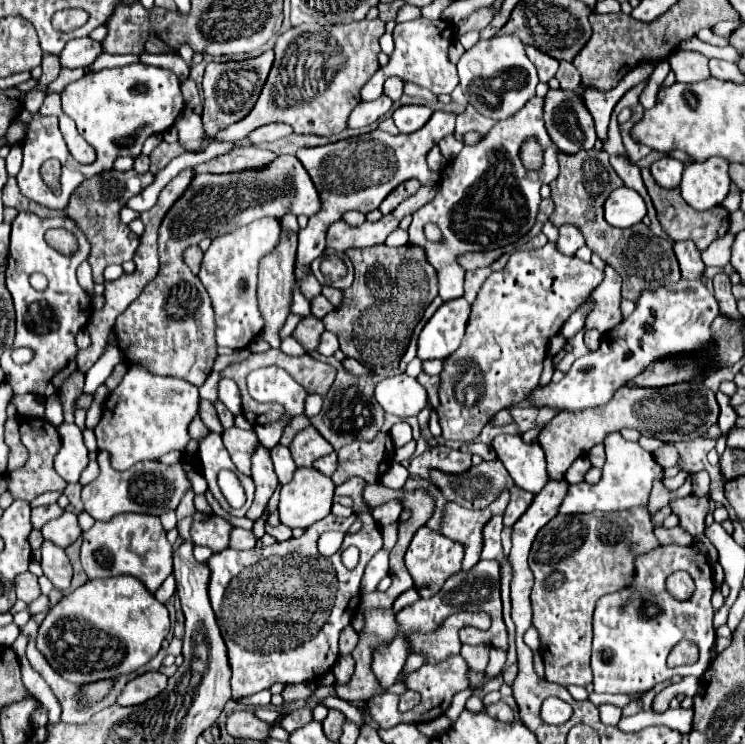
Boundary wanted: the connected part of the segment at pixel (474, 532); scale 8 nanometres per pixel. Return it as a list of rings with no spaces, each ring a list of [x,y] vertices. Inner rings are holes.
[[[504,490],[490,506],[482,510],[466,510],[454,502],[446,506],[446,516],[442,522],[442,534],[454,542],[462,542],[464,546],[464,564],[462,570],[470,570],[480,560],[482,552],[482,526],[494,516],[504,514],[508,506],[508,490]]]

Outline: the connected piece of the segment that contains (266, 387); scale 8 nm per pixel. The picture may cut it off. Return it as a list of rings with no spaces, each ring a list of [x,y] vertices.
[[[268,366],[250,374],[250,396],[258,402],[278,402],[286,410],[286,418],[304,414],[306,392],[278,366]]]

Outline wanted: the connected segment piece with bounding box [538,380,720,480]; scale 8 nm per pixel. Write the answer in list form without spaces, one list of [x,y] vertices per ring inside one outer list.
[[[678,382],[664,388],[638,388],[626,386],[618,390],[610,404],[586,408],[586,410],[560,410],[540,432],[538,442],[546,452],[548,460],[548,478],[562,480],[564,472],[570,468],[570,462],[578,454],[586,454],[594,444],[600,444],[608,432],[618,432],[622,428],[634,428],[640,434],[648,432],[662,442],[680,442],[680,440],[694,440],[704,436],[704,432],[718,422],[718,402],[710,388],[702,382]]]

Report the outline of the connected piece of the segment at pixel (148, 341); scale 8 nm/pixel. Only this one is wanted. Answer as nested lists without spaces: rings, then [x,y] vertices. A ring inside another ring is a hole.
[[[278,156],[278,162],[274,162],[274,166],[266,166],[266,170],[260,170],[258,174],[254,174],[254,170],[248,170],[246,174],[198,174],[190,184],[190,188],[186,190],[186,194],[170,208],[160,226],[158,234],[160,272],[156,280],[150,280],[142,290],[142,294],[116,318],[116,336],[118,346],[124,352],[124,360],[144,362],[150,366],[150,370],[154,370],[154,374],[176,374],[196,386],[202,386],[208,374],[212,372],[212,366],[218,356],[214,342],[214,310],[206,288],[186,266],[182,258],[184,250],[192,244],[198,244],[202,238],[228,234],[258,218],[266,216],[282,218],[284,214],[314,216],[320,212],[320,206],[322,206],[320,194],[296,156]]]

